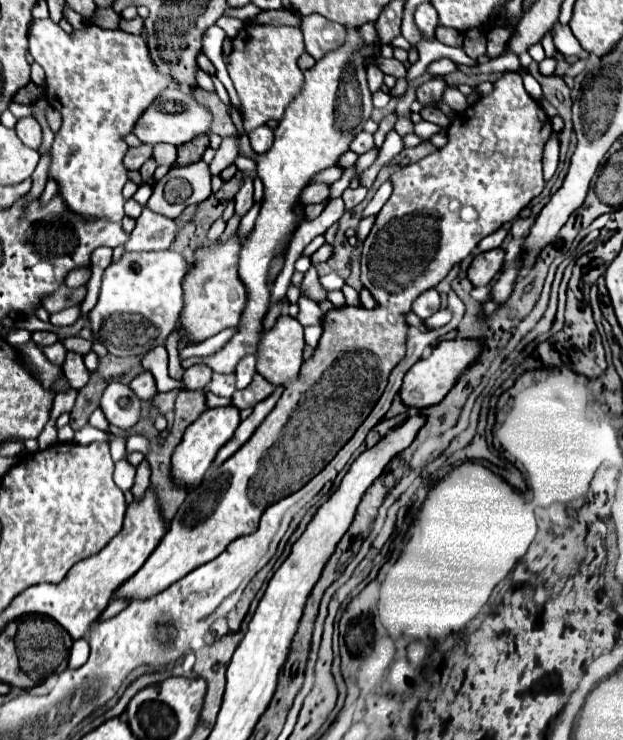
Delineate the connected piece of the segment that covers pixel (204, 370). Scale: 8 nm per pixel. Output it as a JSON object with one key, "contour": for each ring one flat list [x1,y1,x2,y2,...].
{"contour":[[203,363,191,365,183,373,183,379,181,381,183,381,185,389,189,389,189,391,193,391,193,389,205,389,207,383,211,381,211,369,207,365,203,365]]}

